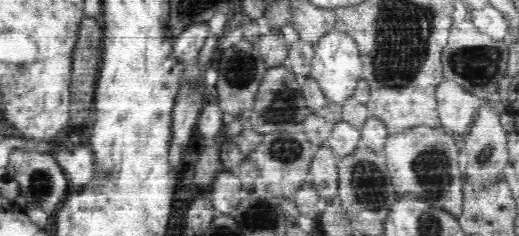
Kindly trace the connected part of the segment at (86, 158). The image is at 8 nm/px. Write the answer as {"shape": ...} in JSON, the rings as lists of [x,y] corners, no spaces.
{"shape":[[[80,145],[76,147],[74,152],[68,150],[56,150],[56,163],[60,165],[61,170],[70,180],[75,190],[80,190],[80,184],[88,184],[88,176],[92,176],[93,158],[88,145]]]}

